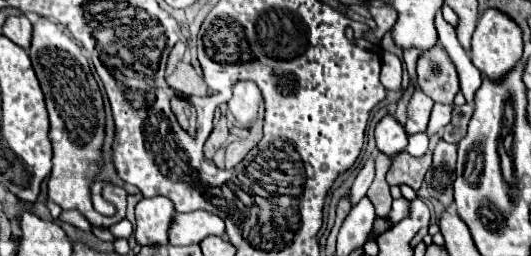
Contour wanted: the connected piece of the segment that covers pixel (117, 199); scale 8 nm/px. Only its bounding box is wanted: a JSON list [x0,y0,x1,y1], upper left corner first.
[29,17,128,227]

